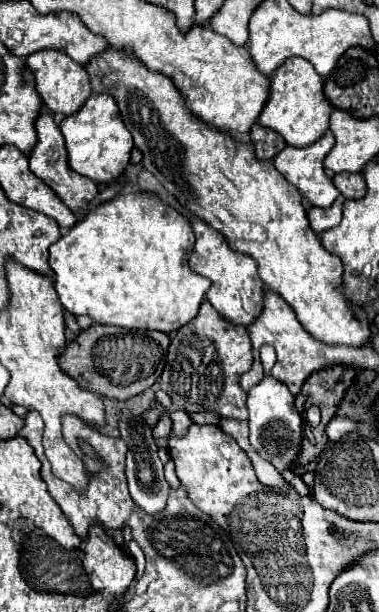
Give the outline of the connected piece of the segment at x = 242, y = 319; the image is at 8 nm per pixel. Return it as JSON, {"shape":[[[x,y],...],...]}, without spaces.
{"shape":[[[190,217],[190,223],[196,233],[196,245],[194,245],[194,253],[190,255],[188,263],[194,273],[208,277],[212,281],[212,287],[206,299],[226,321],[230,321],[232,325],[248,327],[264,309],[264,287],[262,287],[262,279],[258,277],[256,261],[252,257],[244,257],[232,251],[226,245],[226,239],[222,237],[222,233],[214,231],[200,219]]]}

